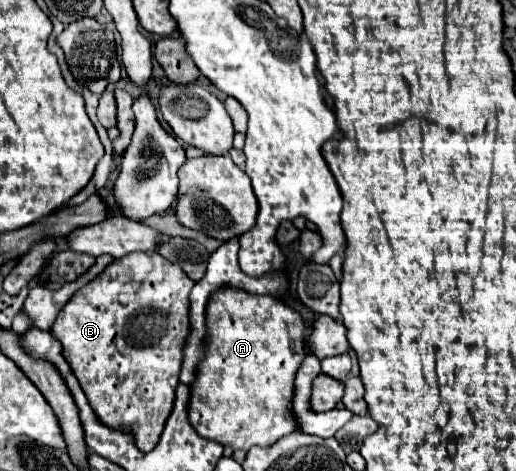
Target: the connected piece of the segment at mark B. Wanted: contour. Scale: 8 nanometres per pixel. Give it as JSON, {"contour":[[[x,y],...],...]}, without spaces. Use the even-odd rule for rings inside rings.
{"contour":[[[134,252],[114,260],[102,274],[82,286],[60,310],[52,334],[62,344],[62,354],[78,378],[92,410],[104,426],[132,432],[140,452],[158,444],[164,424],[174,406],[174,392],[182,366],[184,338],[188,336],[188,292],[194,282],[180,266],[174,266],[156,252]]]}

